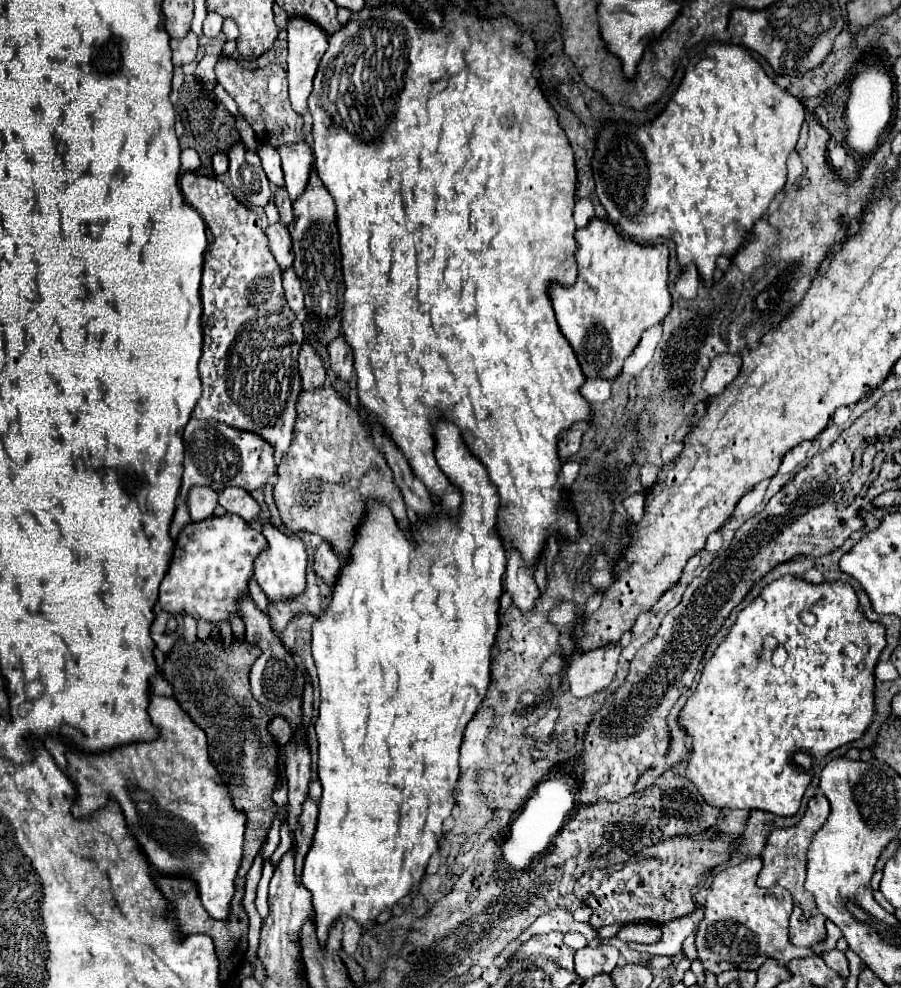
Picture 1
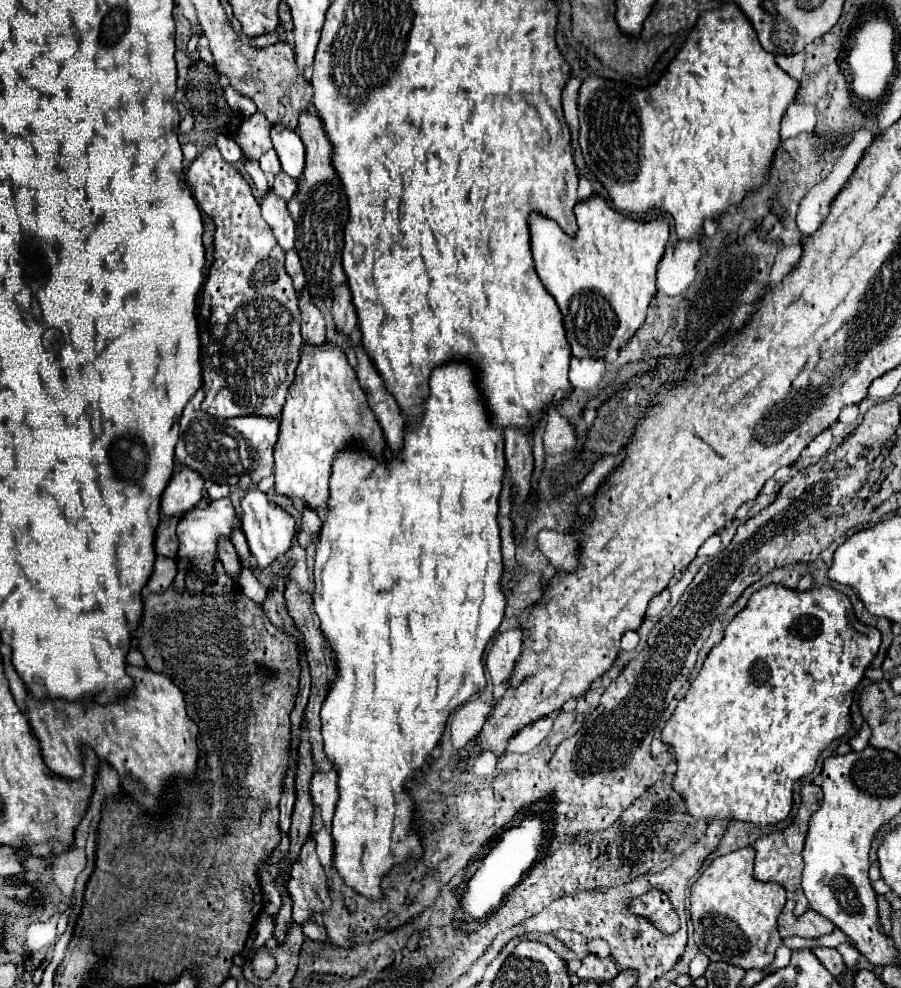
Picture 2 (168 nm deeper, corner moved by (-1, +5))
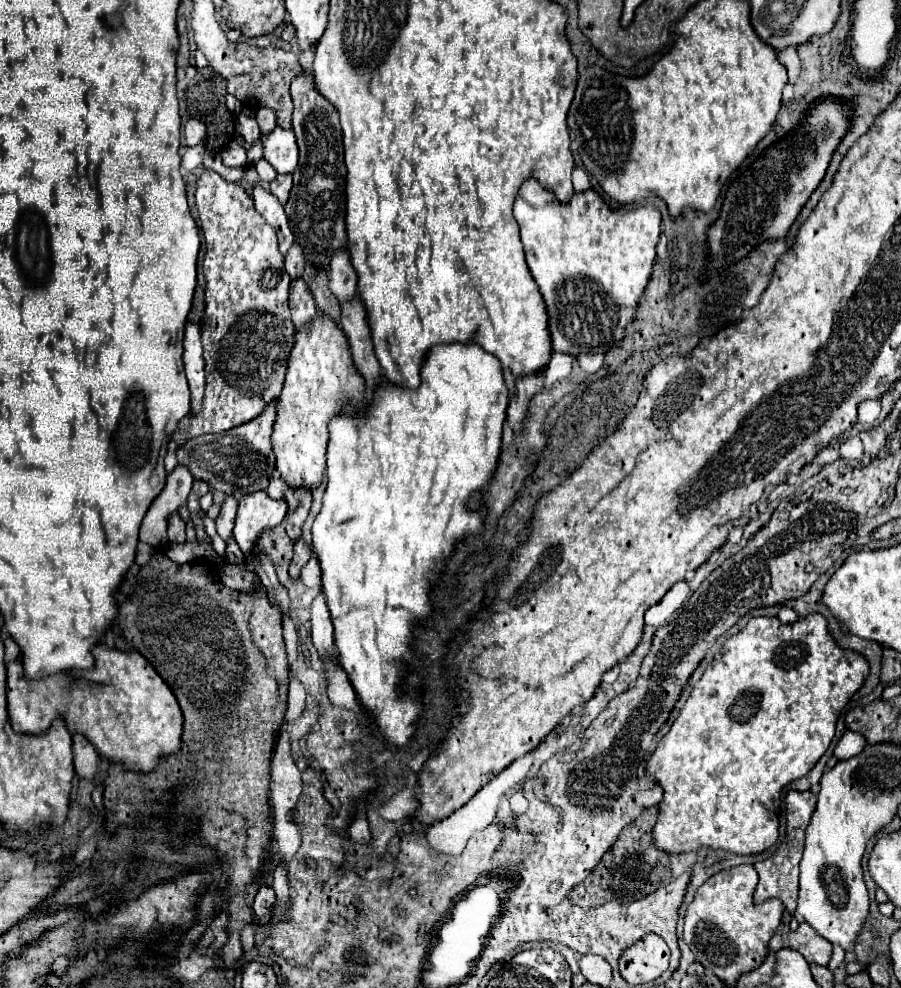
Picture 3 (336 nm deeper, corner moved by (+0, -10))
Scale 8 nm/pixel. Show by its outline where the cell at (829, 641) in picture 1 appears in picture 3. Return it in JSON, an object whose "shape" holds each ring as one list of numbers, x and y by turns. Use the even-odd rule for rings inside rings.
{"shape":[[810,614,802,620,796,620,794,624,780,624,778,618,766,618,766,616,750,618,750,622,738,634,730,636,724,642,722,650,714,656,712,664,706,668,702,678,694,686,690,698,686,700,684,708,680,710,680,716,674,720,668,734,662,738,662,742,656,746,656,750,644,764,646,774,652,776,654,782,660,784,664,790,664,798,658,806,658,820,656,820,656,826,652,828,652,844,658,850,668,852,668,854,684,854,684,852,692,852,692,850,700,850,700,848,710,848,710,850,726,850,726,852,734,852,740,856,750,856,750,854,760,854,760,852,768,850,778,840,778,816,780,816,778,798,780,798,782,788,788,782,806,776,814,768,814,764,820,760,820,756,828,750,828,746,834,738,834,732,836,732,836,720,838,720,840,712,844,710,844,706,848,704,852,694,860,690,860,686,864,684,868,670,870,670,864,656,860,656,858,652,842,650,832,640,834,638,830,636,830,632,826,628,824,616]]}

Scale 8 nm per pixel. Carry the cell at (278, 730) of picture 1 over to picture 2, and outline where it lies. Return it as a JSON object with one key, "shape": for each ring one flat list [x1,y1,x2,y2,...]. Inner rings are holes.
{"shape":[[242,565,241,573,235,583,242,592,257,604,263,605,267,598,267,589,256,579,249,567]]}

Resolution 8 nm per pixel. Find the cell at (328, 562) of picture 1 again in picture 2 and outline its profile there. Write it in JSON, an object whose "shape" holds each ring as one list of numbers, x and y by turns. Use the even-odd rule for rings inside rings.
{"shape":[[303,507,303,523,301,523,301,529,303,529,313,541,317,541,319,531,321,531,321,525,323,525,323,521,319,519,319,515,317,515,313,509]]}

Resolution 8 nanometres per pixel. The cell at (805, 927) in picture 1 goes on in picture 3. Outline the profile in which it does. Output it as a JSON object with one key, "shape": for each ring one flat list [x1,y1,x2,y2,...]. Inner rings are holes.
{"shape":[[786,912,782,916,782,924,778,926,772,940,768,942,769,952,776,952,780,948,792,948,800,952,808,962,828,966,832,944,824,940,820,934,816,934,814,928,810,928,806,922,802,922,794,932,788,928,788,922,790,922,790,914]]}

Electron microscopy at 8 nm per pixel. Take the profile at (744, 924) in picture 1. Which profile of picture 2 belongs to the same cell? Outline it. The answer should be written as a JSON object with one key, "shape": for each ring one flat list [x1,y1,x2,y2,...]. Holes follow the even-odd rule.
{"shape":[[753,847,717,857,691,887,691,921,699,951,711,961,725,961,743,969,765,969,773,963,775,951,781,945,777,917,787,895,777,883,753,879,753,859]]}

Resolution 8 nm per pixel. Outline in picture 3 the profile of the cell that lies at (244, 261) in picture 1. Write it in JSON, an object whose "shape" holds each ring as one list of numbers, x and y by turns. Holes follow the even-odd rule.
{"shape":[[204,170,198,178,196,206,200,230,206,238,206,256,202,262,206,278,206,318,202,322,206,390,200,412,188,414,172,434,172,442,178,448,196,436,224,432,256,418,274,396,280,396,296,332,288,308,290,276,284,274,284,256,278,250,274,228,256,212,252,196,240,184,226,182,216,172]]}

